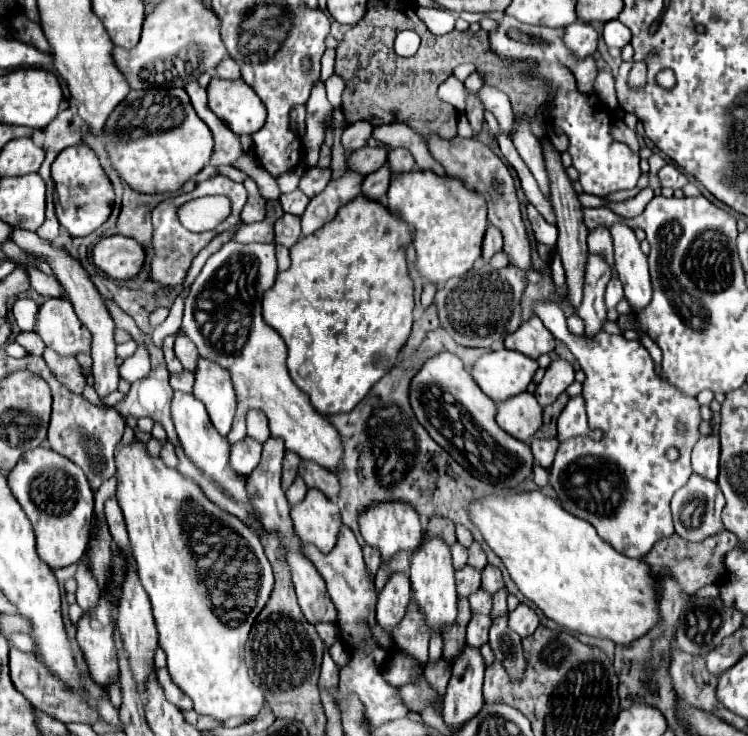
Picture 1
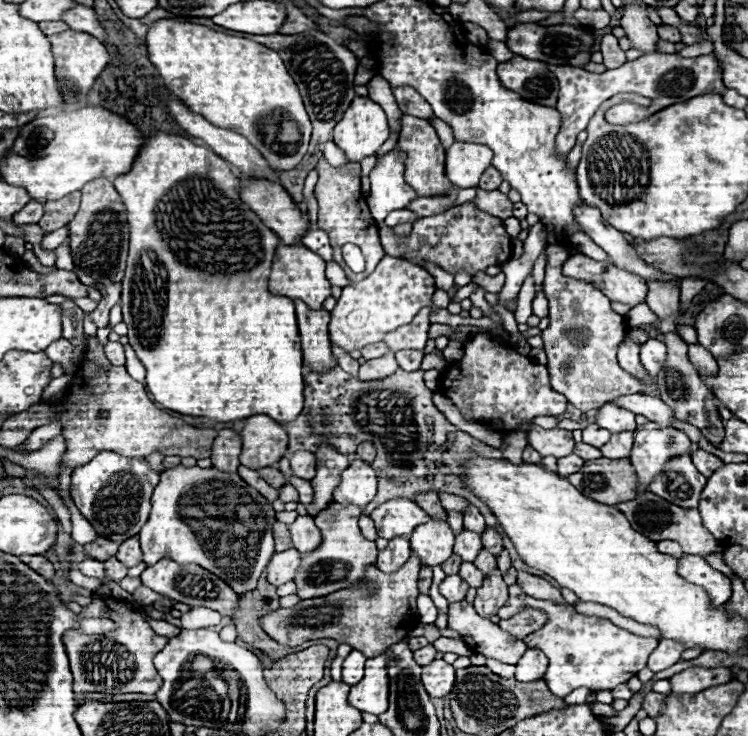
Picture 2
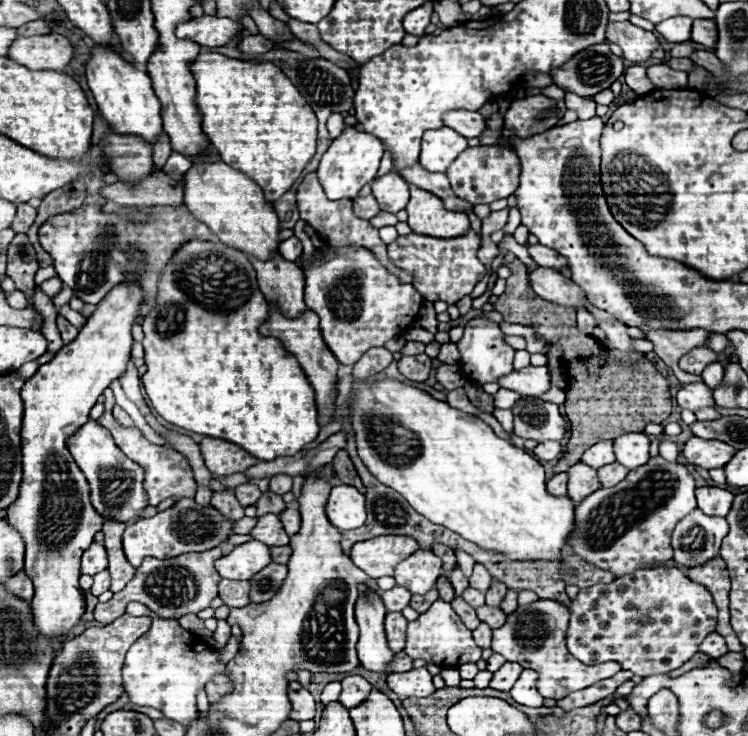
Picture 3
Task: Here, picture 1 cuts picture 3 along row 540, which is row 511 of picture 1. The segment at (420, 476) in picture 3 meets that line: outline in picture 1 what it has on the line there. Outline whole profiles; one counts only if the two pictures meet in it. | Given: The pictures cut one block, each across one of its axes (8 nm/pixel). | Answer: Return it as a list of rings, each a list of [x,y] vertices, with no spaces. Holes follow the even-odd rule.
[[[540,492],[486,496],[470,504],[470,518],[480,528],[488,546],[502,558],[520,592],[556,624],[580,634],[608,638],[614,644],[628,646],[662,622],[650,566],[644,560],[622,556],[596,534],[590,522],[572,516],[556,500]]]

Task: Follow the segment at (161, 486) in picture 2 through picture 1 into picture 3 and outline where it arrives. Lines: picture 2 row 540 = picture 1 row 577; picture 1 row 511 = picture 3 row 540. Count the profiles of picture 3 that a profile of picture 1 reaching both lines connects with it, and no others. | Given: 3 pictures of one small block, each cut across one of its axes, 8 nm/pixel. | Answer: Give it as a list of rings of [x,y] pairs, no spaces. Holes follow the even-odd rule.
[[[178,500],[172,508],[158,512],[152,518],[142,518],[130,526],[126,526],[122,536],[122,546],[128,562],[138,568],[146,556],[154,556],[158,560],[174,558],[186,552],[204,552],[208,548],[220,546],[228,536],[232,536],[234,522],[226,520],[212,506],[198,506],[194,500]]]

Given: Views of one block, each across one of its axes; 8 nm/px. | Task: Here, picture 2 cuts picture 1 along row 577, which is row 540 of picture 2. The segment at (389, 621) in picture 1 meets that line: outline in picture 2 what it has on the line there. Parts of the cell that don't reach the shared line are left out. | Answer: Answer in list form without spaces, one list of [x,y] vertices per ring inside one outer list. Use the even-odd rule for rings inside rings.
[[[394,538],[394,540],[390,540],[386,550],[380,550],[376,566],[378,566],[378,570],[382,570],[386,574],[396,572],[402,564],[406,564],[410,554],[412,554],[410,542],[406,538]]]

